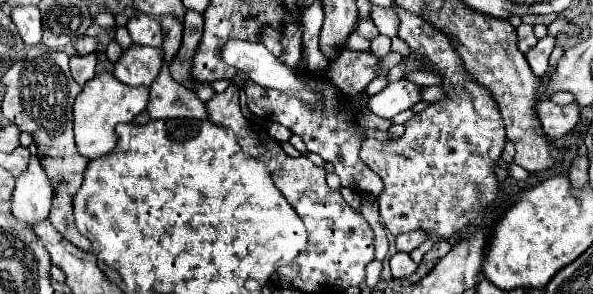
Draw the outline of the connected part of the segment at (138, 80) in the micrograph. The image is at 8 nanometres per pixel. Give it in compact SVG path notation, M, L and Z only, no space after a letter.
M132 45L114 65L114 77L132 87L150 87L162 67L162 49Z

